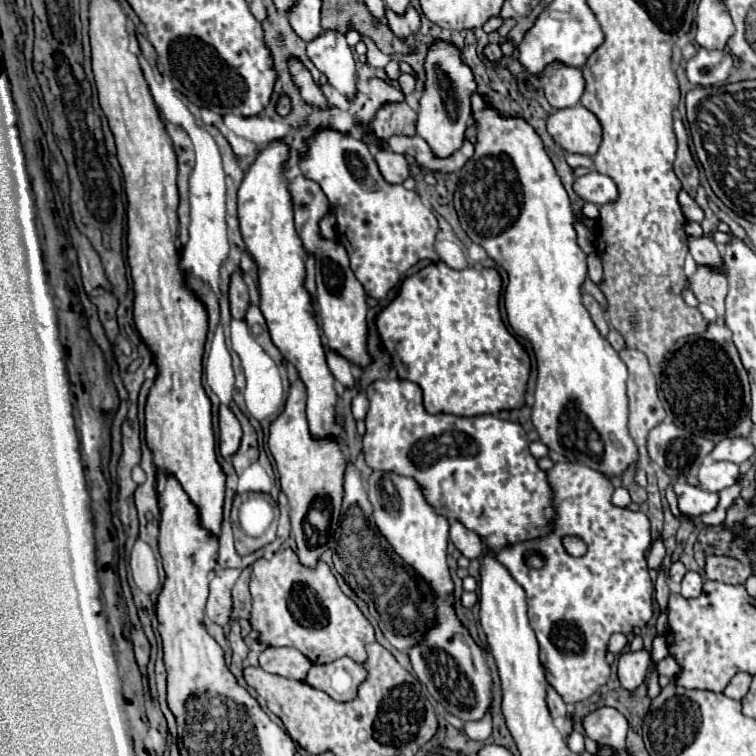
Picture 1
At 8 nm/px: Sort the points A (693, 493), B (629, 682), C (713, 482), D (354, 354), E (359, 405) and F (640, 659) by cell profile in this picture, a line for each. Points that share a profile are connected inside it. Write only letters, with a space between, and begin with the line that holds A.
A
B F
C
D
E

